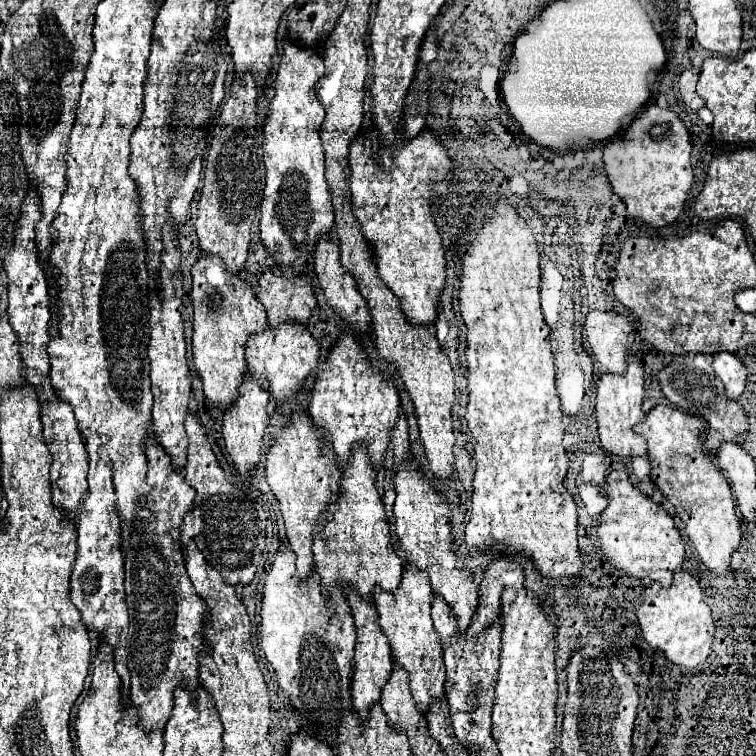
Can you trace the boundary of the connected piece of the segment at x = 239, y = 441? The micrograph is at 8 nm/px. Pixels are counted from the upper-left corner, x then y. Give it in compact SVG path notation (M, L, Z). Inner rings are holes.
M246 373L244 383L240 385L240 397L238 401L224 413L224 427L222 427L222 435L224 435L224 443L228 449L228 455L232 457L236 469L240 475L244 477L254 477L254 471L260 463L260 451L264 445L264 437L266 437L266 429L268 429L268 391L262 389L250 373Z

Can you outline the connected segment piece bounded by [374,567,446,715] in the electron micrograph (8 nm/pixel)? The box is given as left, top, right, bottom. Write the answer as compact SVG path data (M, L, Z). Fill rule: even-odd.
M406 567L398 591L394 593L384 593L382 589L374 591L374 607L380 617L378 619L380 627L384 635L388 637L394 665L400 665L404 671L408 671L410 675L408 685L416 701L416 707L424 715L428 715L430 705L434 701L444 699L444 681L446 681L440 641L436 637L432 619L430 619L432 589L428 583L428 575L424 571L416 571L414 567Z

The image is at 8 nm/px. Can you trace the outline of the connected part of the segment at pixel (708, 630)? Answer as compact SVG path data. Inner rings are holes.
M678 569L668 589L652 581L642 593L644 597L636 601L636 617L640 621L644 641L650 647L660 649L672 663L684 669L694 669L696 665L702 665L712 651L716 625L708 605L704 603L704 593L698 581L690 573Z

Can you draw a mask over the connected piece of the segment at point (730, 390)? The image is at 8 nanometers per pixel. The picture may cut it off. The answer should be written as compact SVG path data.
M716 353L714 355L714 373L722 379L726 389L726 399L738 399L746 385L746 367L734 353Z

